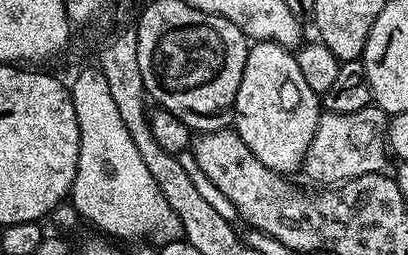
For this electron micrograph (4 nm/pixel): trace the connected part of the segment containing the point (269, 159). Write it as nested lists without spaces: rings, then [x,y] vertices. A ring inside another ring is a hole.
[[[260,40],[249,45],[244,62],[244,78],[236,90],[232,117],[233,131],[264,162],[279,174],[291,174],[303,165],[303,159],[316,134],[320,115],[320,96],[309,84],[291,49],[275,40]]]

